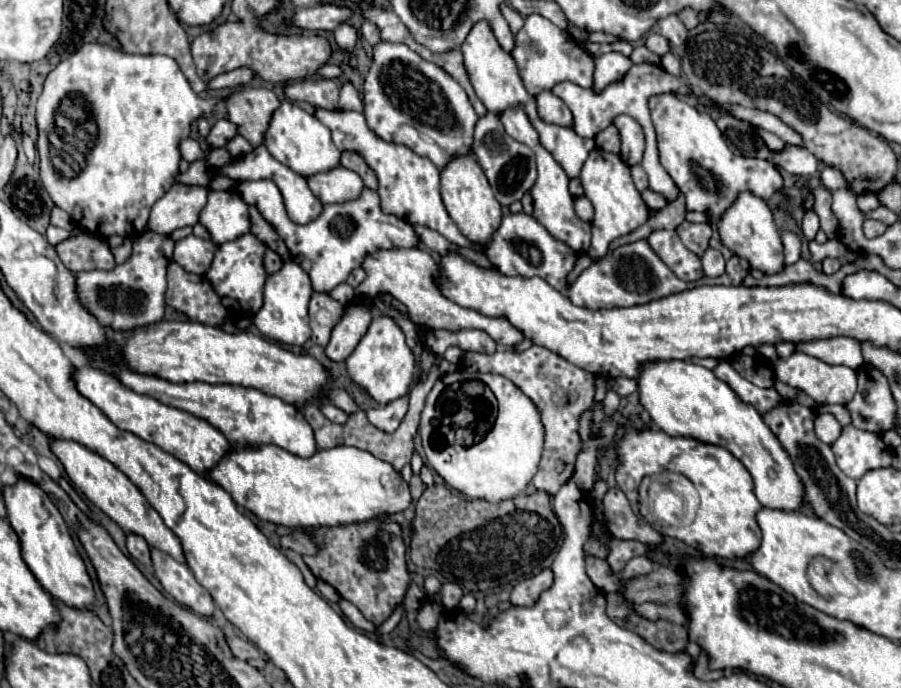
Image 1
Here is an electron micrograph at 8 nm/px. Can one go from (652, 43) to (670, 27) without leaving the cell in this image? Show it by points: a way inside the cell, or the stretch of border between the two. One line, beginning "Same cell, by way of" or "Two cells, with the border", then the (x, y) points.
Two cells, with the border (651, 32), (666, 37), (666, 39), (668, 39), (673, 48)

